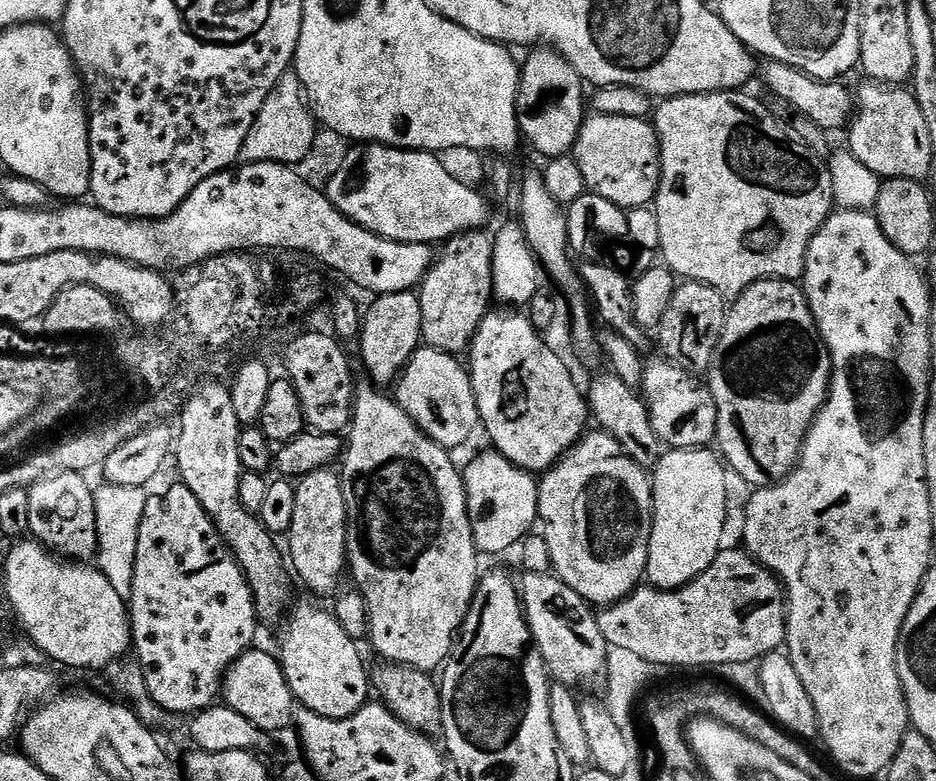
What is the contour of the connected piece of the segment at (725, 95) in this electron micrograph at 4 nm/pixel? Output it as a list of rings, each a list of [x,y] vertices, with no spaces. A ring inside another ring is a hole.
[[[737,90],[735,92],[703,92],[702,94],[694,94],[693,96],[673,96],[665,99],[664,104],[655,109],[654,112],[654,123],[656,126],[656,133],[660,139],[660,189],[656,191],[656,198],[654,201],[654,211],[658,218],[658,234],[660,235],[660,250],[659,255],[664,256],[663,263],[668,267],[669,270],[677,277],[684,279],[685,281],[696,280],[700,284],[706,284],[714,290],[718,290],[720,294],[724,296],[726,300],[733,300],[739,297],[745,292],[752,284],[756,284],[760,280],[767,278],[775,278],[777,280],[794,280],[799,281],[804,275],[804,267],[806,266],[806,254],[808,253],[808,247],[810,242],[814,238],[814,234],[818,234],[818,230],[825,224],[828,217],[832,215],[834,211],[834,203],[832,196],[832,184],[831,174],[828,169],[827,163],[822,159],[819,160],[806,145],[800,140],[795,140],[778,121],[772,117],[772,112],[763,104],[760,100],[755,100],[752,96],[747,96],[747,91]]]

